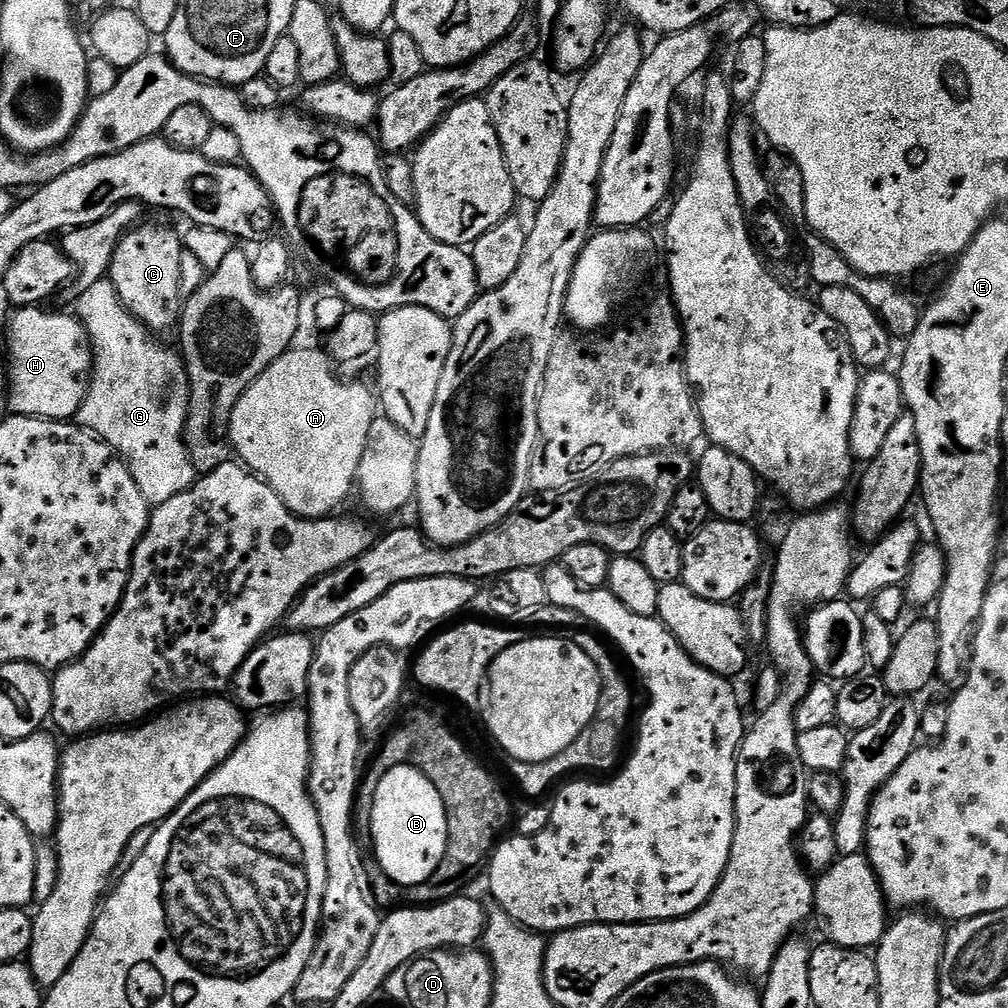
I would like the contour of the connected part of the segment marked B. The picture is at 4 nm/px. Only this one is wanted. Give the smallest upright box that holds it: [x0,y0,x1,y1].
[372,764,448,888]

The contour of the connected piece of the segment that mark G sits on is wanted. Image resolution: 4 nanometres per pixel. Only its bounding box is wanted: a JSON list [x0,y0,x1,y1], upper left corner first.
[75,278,198,506]

